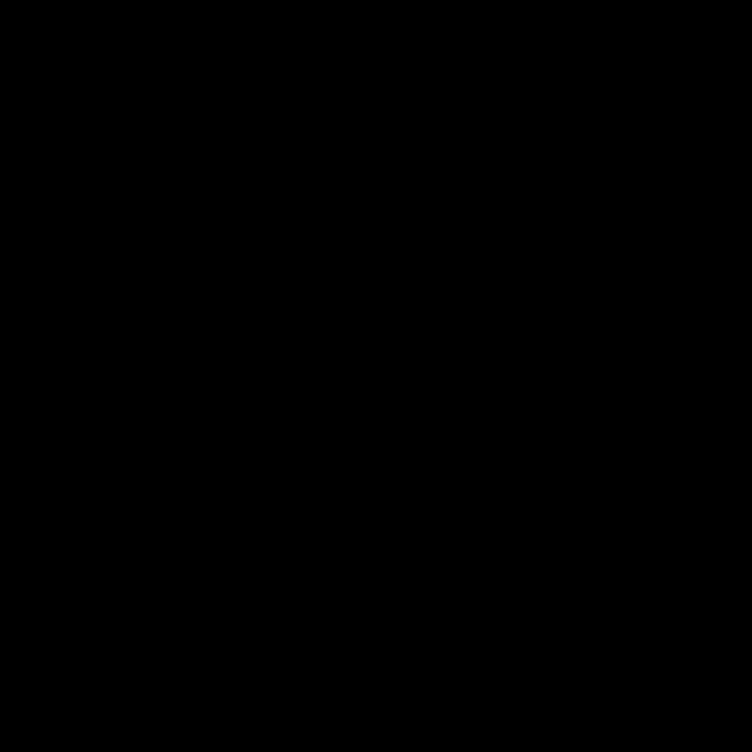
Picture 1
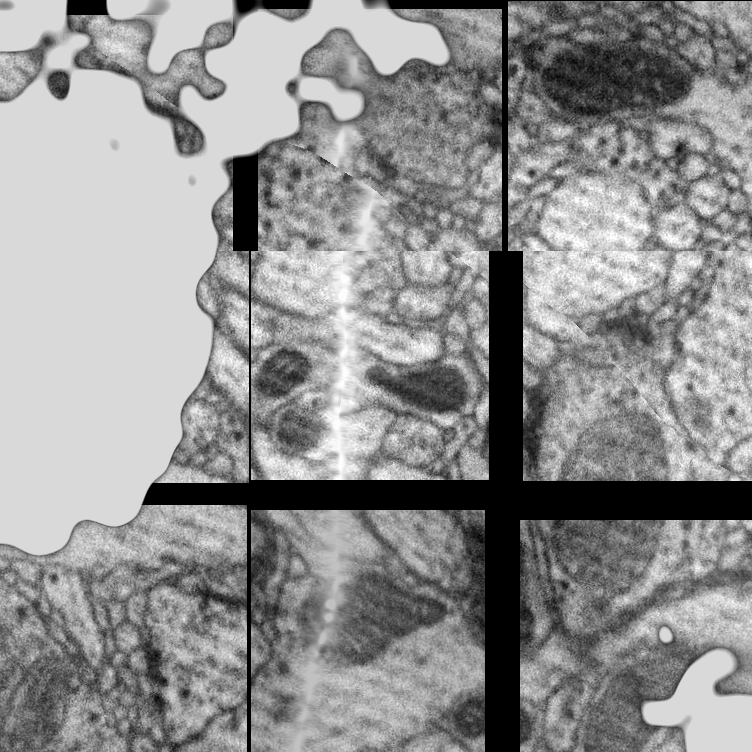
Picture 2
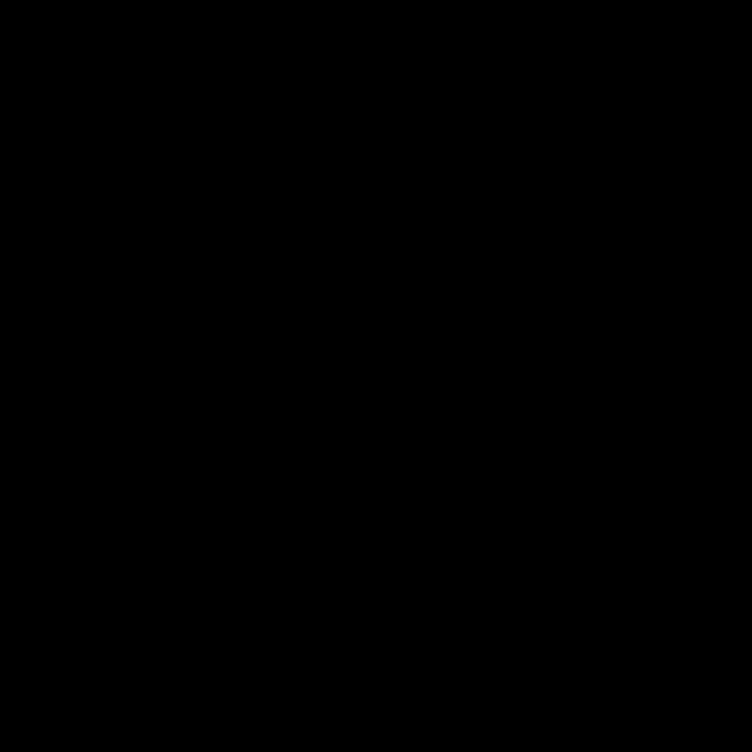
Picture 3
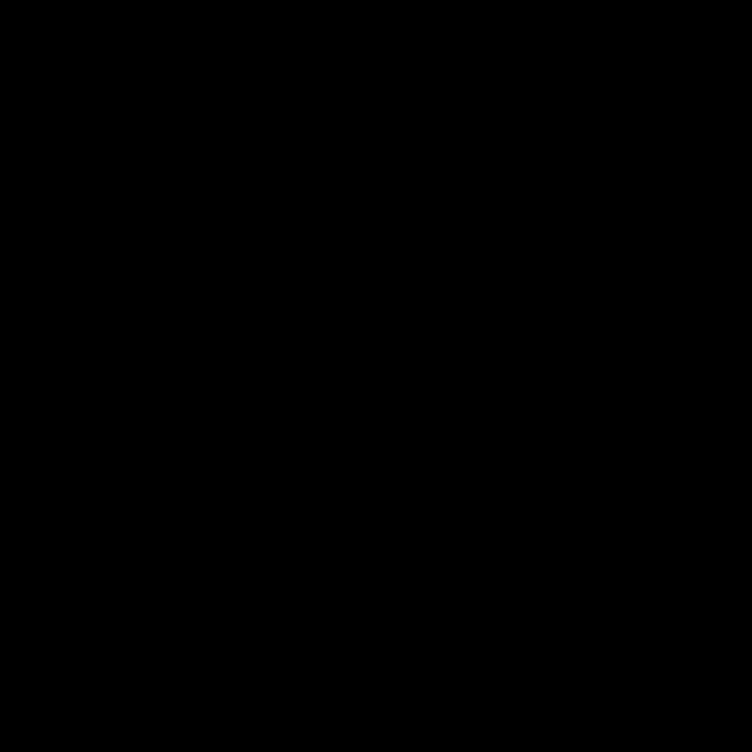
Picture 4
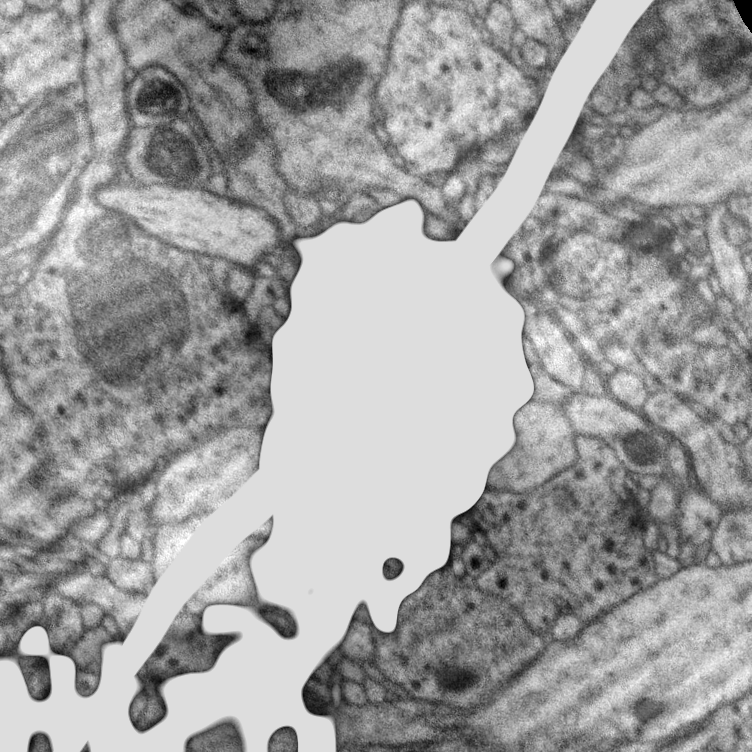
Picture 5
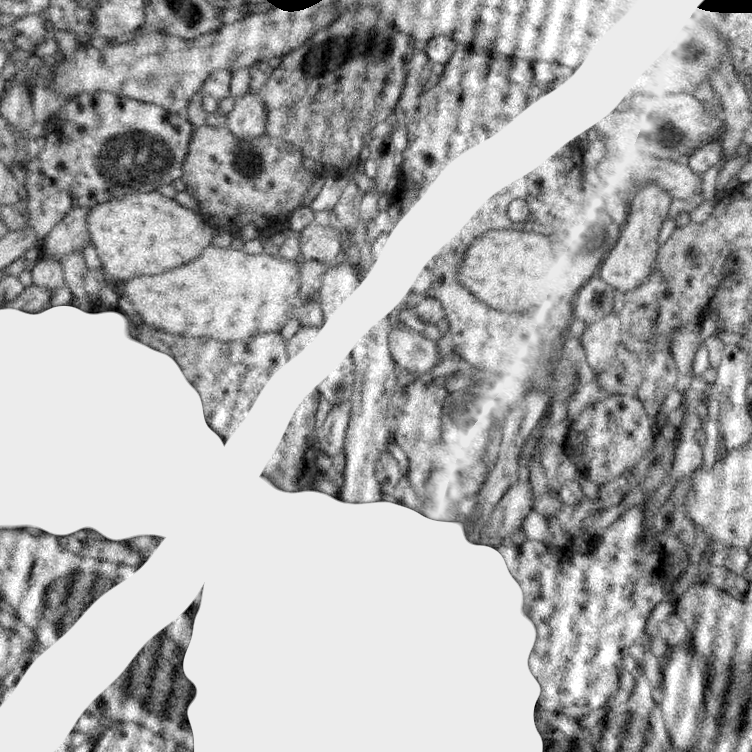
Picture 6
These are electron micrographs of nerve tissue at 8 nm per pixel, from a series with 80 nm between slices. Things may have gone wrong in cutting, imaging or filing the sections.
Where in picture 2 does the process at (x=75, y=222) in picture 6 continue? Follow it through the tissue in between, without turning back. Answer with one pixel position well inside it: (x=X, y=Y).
(x=679, y=229)

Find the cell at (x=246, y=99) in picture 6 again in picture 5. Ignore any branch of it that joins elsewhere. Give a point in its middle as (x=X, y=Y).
(x=356, y=641)

